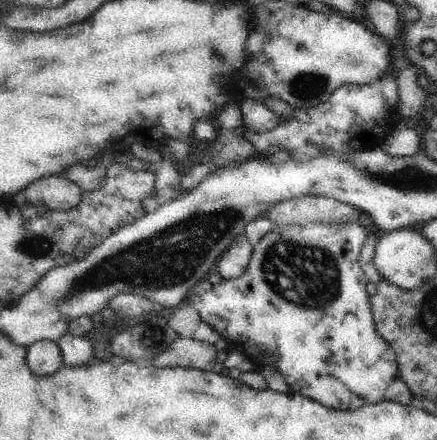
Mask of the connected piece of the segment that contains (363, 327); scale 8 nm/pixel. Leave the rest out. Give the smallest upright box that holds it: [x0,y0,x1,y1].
[185,221,414,409]

